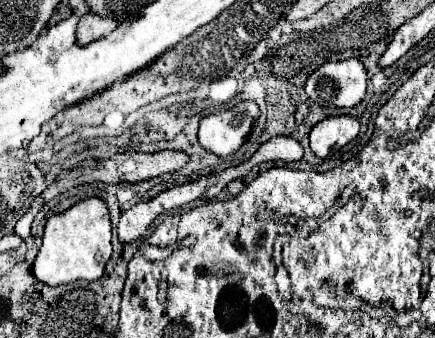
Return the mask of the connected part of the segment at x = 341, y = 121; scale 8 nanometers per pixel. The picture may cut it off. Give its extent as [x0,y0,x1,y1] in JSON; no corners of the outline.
[310,116,360,158]

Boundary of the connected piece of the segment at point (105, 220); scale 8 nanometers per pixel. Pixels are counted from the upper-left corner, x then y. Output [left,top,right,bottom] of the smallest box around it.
[34,198,112,286]

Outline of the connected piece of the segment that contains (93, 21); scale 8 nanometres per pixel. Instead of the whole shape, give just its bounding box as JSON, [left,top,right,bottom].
[76,12,118,44]

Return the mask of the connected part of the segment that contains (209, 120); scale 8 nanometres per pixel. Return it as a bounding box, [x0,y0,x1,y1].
[198,102,260,156]

